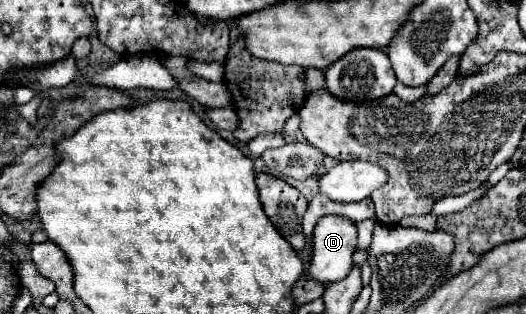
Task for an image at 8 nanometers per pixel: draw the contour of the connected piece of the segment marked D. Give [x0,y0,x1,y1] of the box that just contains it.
[309,217,357,283]

